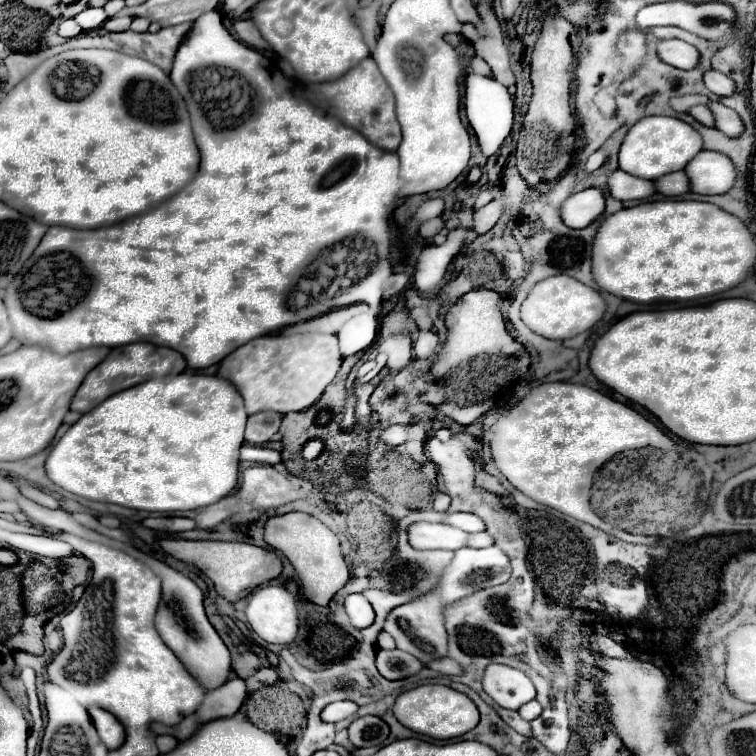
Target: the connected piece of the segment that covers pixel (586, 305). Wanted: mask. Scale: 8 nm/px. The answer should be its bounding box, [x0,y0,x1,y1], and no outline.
[520,275,606,341]

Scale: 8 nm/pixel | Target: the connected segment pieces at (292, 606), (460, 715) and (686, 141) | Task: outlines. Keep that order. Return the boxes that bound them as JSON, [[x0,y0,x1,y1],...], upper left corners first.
[[246,585,298,643],[394,685,478,741],[620,117,702,181]]

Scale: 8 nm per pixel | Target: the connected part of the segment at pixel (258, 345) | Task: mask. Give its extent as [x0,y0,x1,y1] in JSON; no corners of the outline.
[218,333,342,415]

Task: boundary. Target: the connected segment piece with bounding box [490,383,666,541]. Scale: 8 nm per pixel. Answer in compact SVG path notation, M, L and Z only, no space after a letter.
M542 383L492 425L490 449L500 473L526 497L626 541L626 531L614 531L610 523L602 523L602 519L594 515L590 507L592 479L598 473L598 467L602 467L606 459L618 455L618 451L626 451L626 447L662 447L662 443L666 443L666 433L632 407L618 403L586 385Z

